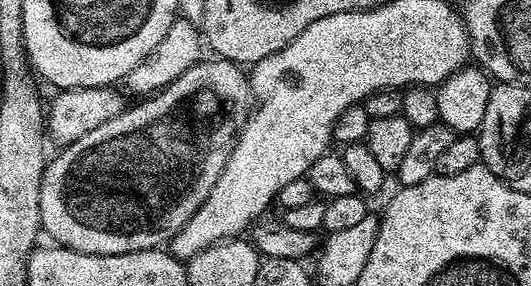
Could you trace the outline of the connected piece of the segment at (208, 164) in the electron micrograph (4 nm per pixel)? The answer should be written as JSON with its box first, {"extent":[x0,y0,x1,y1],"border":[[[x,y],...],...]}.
{"extent":[40,57,252,255],"border":[[[221,57],[203,58],[192,69],[180,73],[176,81],[172,81],[160,91],[155,91],[149,97],[143,98],[143,103],[138,103],[135,107],[127,106],[119,115],[112,117],[112,121],[104,121],[104,125],[92,129],[92,133],[84,133],[76,141],[65,144],[61,148],[59,155],[49,160],[44,173],[44,181],[40,185],[40,217],[42,218],[43,232],[51,235],[55,244],[71,247],[80,253],[96,253],[97,255],[111,255],[112,253],[136,253],[137,251],[153,251],[169,244],[184,225],[204,205],[204,197],[212,193],[220,173],[224,173],[224,165],[232,153],[235,141],[238,140],[238,133],[246,120],[250,117],[252,110],[252,92],[250,80],[247,72],[239,64],[233,63],[231,59]]]}

